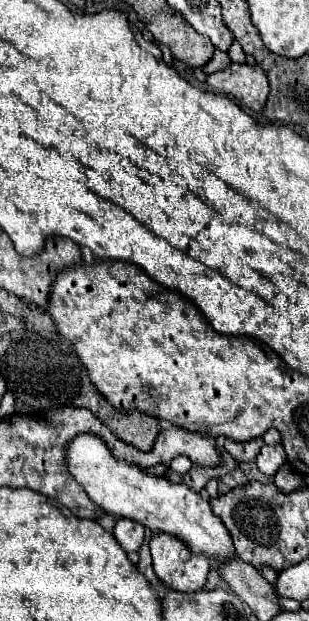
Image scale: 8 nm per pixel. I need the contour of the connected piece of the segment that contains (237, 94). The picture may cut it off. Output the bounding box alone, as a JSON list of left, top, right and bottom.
[207,64,269,112]

